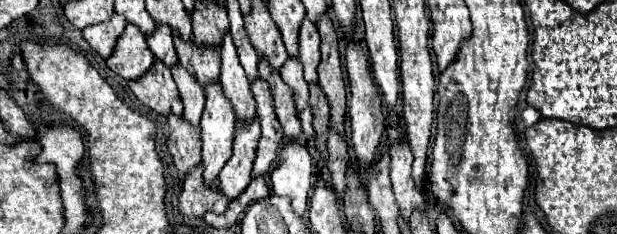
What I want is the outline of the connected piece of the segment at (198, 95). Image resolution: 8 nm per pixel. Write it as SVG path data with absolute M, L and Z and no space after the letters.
M180 64L172 66L172 76L180 90L182 102L184 102L184 118L188 118L188 122L198 126L200 114L204 110L204 86L196 80L196 76L192 72L188 72Z

